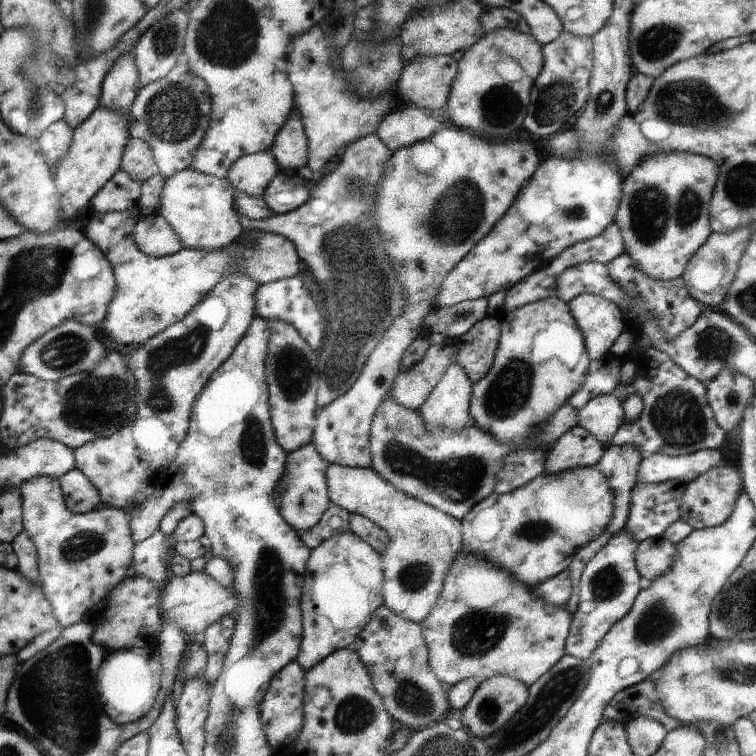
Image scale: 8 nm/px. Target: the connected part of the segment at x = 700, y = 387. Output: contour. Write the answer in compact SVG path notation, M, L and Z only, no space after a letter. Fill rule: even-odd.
M648 347L647 350L644 349L636 353L632 360L637 366L636 380L629 383L620 383L612 394L623 404L630 395L638 393L643 400L643 414L636 421L628 421L624 416L624 421L619 426L619 430L610 444L634 445L643 453L662 453L671 457L695 453L700 449L720 449L724 444L726 431L715 421L714 411L707 399L707 385L700 379L688 374L669 355L655 347Z

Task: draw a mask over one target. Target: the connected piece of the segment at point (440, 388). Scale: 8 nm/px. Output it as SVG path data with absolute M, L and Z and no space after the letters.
M453 362L422 406L428 428L457 433L474 424L470 413L472 392L474 384L465 370Z

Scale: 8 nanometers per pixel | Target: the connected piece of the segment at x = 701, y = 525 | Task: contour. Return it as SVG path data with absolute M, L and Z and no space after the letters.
M726 462L711 468L685 485L683 497L680 499L679 518L693 529L707 529L723 525L735 510L735 505L741 496L740 492L742 492L742 481L740 472Z

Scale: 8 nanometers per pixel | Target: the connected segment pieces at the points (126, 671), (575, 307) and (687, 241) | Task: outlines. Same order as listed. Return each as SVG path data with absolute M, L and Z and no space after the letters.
M120 650L114 652L110 658L106 658L100 670L100 686L108 698L109 715L123 725L142 720L155 708L156 701L159 700L156 684L152 680L152 672L148 668L148 660L146 656L140 656L134 650Z
M584 293L567 302L571 314L583 331L591 360L606 356L610 346L624 332L622 312L618 305L600 295Z
M660 152L644 157L626 176L614 224L623 236L625 250L650 278L669 281L680 277L690 257L710 236L710 202L719 169L720 163L702 155Z

